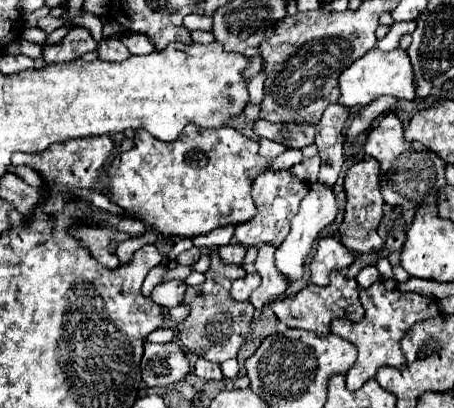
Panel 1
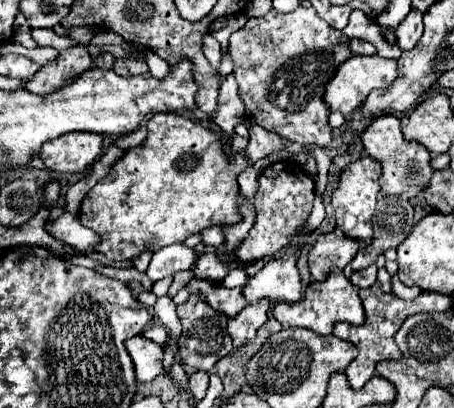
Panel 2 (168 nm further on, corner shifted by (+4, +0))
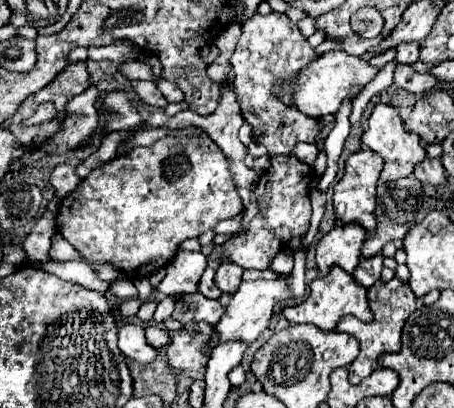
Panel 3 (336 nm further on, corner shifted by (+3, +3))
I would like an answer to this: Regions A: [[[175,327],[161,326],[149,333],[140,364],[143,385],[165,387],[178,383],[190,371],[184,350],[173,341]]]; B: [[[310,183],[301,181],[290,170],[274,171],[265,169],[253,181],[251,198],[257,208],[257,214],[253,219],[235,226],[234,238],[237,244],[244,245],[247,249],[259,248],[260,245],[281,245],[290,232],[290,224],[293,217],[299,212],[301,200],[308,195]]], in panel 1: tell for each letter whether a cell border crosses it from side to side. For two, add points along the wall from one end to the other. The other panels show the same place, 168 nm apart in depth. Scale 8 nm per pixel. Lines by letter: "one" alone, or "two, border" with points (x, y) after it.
A: two, border (146, 340), (159, 343), (173, 342)
B: one

